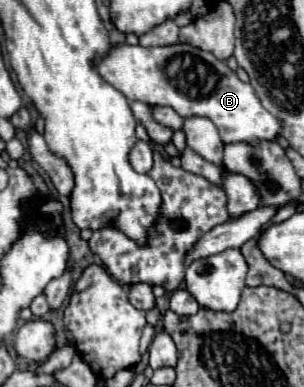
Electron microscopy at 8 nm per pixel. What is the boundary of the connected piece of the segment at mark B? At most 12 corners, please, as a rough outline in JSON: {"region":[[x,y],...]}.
{"region":[[190,44],[114,46],[130,102],[206,116],[224,144],[276,140],[250,82]]}

